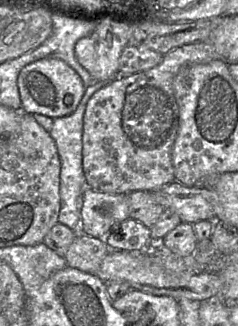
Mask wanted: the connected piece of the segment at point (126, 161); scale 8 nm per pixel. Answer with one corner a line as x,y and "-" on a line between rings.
209,41
178,47
163,56
160,64
147,71
118,76
89,99
83,117
82,162
87,187
108,194
156,191
175,181
172,149
179,129
179,107
173,92
173,80
185,66
221,59

